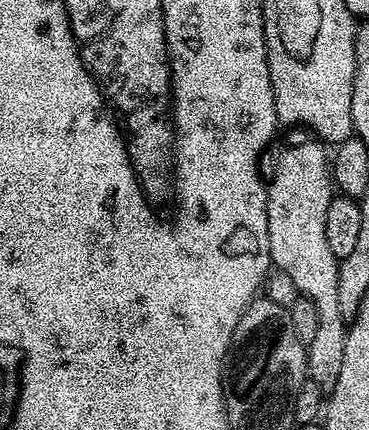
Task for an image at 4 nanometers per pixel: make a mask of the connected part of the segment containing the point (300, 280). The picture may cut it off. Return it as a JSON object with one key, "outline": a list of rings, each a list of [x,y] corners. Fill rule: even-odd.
{"outline":[[[319,142],[316,143],[296,143],[293,147],[288,147],[280,155],[280,160],[276,163],[276,172],[272,175],[272,183],[267,184],[266,190],[268,200],[266,201],[266,225],[268,226],[268,244],[270,245],[270,257],[272,258],[272,267],[278,271],[284,271],[289,275],[294,285],[299,289],[301,296],[309,299],[314,305],[314,309],[318,309],[318,321],[324,319],[324,327],[328,327],[328,323],[336,323],[336,327],[340,327],[345,321],[342,317],[342,309],[338,309],[338,269],[340,268],[338,260],[334,257],[334,253],[330,253],[330,245],[326,241],[326,209],[330,205],[330,201],[334,198],[334,180],[330,170],[329,152],[324,152],[325,148]]]}

